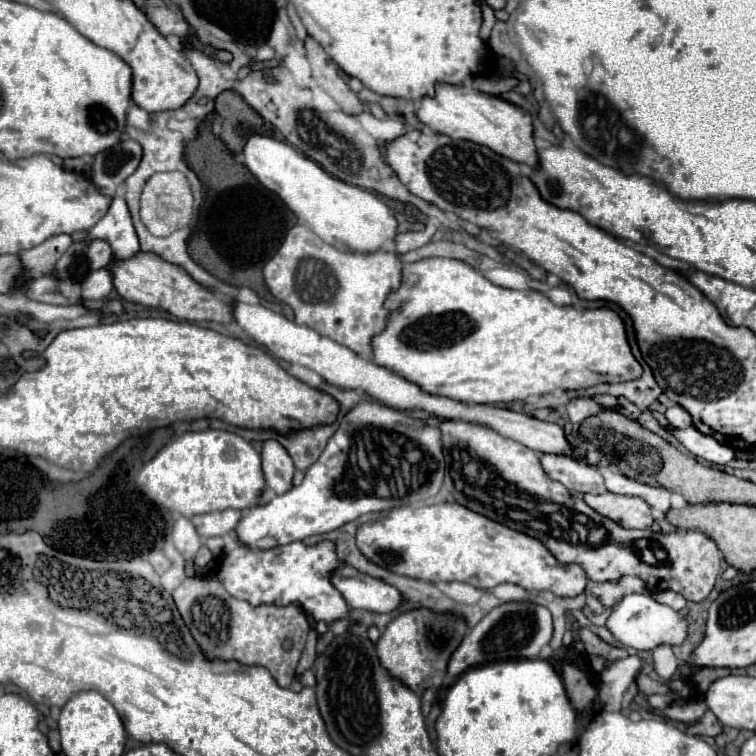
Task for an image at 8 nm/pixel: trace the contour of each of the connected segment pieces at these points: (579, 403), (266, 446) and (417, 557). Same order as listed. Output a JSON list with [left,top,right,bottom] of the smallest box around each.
[[565,399,603,425],[261,441,293,493],[357,503,587,597]]

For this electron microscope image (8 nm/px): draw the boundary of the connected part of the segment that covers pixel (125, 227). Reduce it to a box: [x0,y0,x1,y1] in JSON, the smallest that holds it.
[72,199,141,261]

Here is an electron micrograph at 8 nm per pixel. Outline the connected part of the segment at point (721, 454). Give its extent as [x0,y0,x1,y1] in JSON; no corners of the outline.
[673,427,735,465]

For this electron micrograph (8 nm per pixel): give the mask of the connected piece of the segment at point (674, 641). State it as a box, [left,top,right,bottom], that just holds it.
[605,593,687,651]

